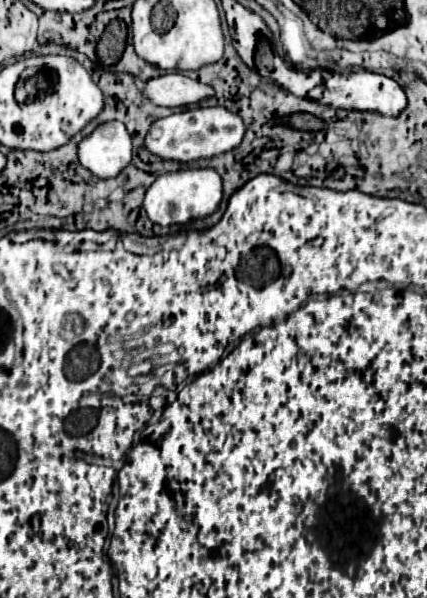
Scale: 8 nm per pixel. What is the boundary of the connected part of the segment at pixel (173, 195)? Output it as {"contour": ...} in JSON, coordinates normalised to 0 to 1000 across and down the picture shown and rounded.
{"contour":[[[492,279],[417,283],[365,296],[365,303],[342,319],[337,349],[361,373],[389,380],[389,376],[436,373],[445,366],[464,366],[501,356],[511,349],[515,333],[520,333],[520,299],[501,283]]]}

